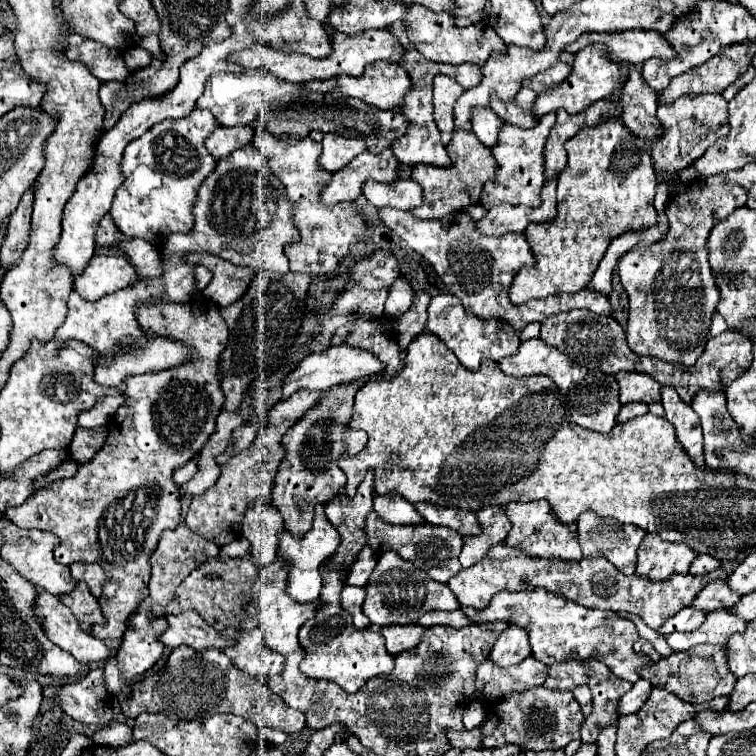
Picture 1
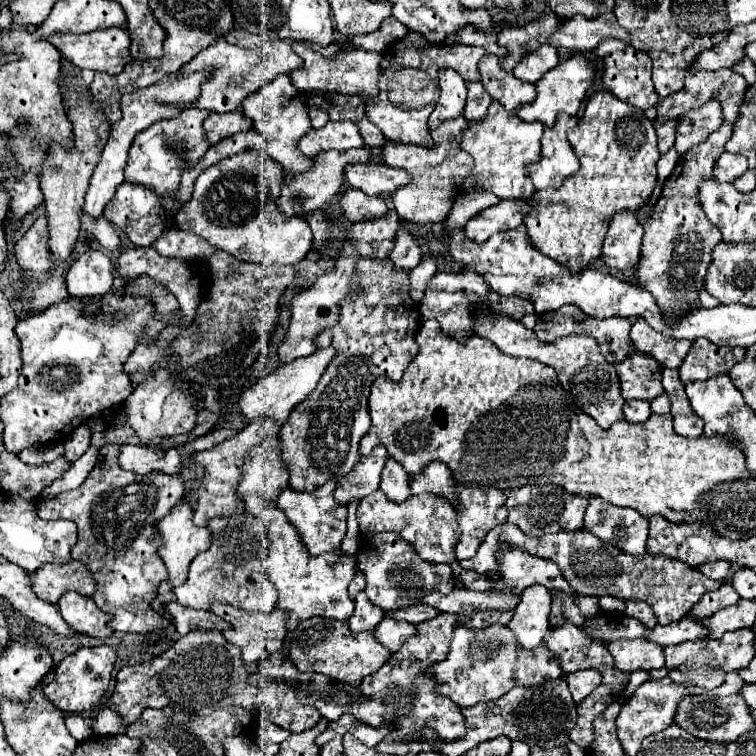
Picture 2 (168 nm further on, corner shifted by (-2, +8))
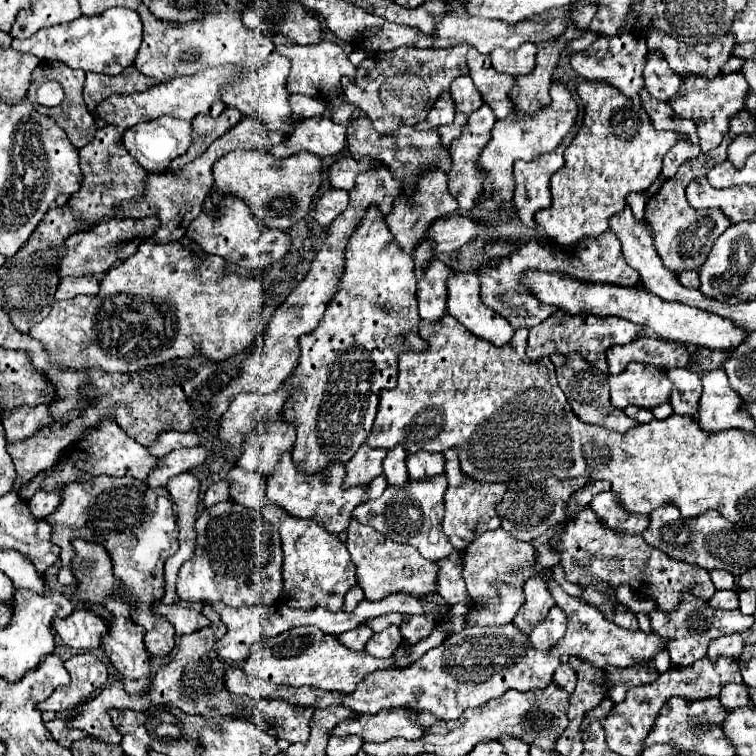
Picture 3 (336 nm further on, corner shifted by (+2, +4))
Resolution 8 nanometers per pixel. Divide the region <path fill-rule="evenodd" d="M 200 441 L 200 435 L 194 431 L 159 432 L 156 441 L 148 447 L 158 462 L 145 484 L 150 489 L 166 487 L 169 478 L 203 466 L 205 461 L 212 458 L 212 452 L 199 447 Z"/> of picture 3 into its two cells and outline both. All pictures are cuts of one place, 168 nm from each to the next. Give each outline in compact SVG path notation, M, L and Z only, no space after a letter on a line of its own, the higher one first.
M172 430L159 432L156 441L152 442L148 450L152 456L160 459L166 454L182 448L199 447L200 441L200 435L194 431L182 432Z
M202 447L182 448L168 453L158 459L151 475L148 475L145 484L150 489L166 487L169 478L173 478L187 471L197 470L203 463L212 458L212 452Z

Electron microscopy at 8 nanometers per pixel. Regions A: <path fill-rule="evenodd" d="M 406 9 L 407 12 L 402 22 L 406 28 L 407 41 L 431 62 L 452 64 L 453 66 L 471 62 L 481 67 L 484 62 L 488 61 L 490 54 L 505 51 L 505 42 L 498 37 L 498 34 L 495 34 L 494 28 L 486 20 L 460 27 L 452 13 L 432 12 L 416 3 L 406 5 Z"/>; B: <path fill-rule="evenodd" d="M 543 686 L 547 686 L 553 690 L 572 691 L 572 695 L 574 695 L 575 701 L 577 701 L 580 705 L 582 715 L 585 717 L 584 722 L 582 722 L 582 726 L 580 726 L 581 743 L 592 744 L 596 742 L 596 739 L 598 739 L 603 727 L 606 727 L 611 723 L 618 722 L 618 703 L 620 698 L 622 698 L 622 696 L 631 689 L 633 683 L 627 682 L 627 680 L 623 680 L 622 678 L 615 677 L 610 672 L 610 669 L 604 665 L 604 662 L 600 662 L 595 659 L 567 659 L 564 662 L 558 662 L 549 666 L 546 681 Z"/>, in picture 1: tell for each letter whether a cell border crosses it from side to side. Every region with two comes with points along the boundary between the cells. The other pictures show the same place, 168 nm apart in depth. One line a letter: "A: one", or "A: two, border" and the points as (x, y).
A: one
B: two, border (571, 690), (576, 685), (586, 684), (589, 687), (592, 694), (592, 709), (585, 717)

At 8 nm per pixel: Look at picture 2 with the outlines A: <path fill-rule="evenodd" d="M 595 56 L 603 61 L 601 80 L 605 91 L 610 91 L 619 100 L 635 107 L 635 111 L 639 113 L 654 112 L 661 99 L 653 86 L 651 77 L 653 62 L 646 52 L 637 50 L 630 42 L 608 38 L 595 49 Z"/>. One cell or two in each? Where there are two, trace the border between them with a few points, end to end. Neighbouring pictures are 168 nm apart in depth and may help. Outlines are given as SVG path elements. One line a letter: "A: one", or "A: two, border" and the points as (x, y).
A: one

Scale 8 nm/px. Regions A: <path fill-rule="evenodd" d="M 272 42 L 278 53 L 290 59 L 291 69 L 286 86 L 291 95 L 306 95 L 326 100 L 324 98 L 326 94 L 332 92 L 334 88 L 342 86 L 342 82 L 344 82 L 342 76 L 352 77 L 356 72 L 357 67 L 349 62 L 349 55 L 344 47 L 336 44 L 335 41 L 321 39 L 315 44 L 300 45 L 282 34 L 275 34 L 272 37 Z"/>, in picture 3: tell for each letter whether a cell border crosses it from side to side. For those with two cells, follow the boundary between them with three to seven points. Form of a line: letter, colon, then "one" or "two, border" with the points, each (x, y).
A: one

